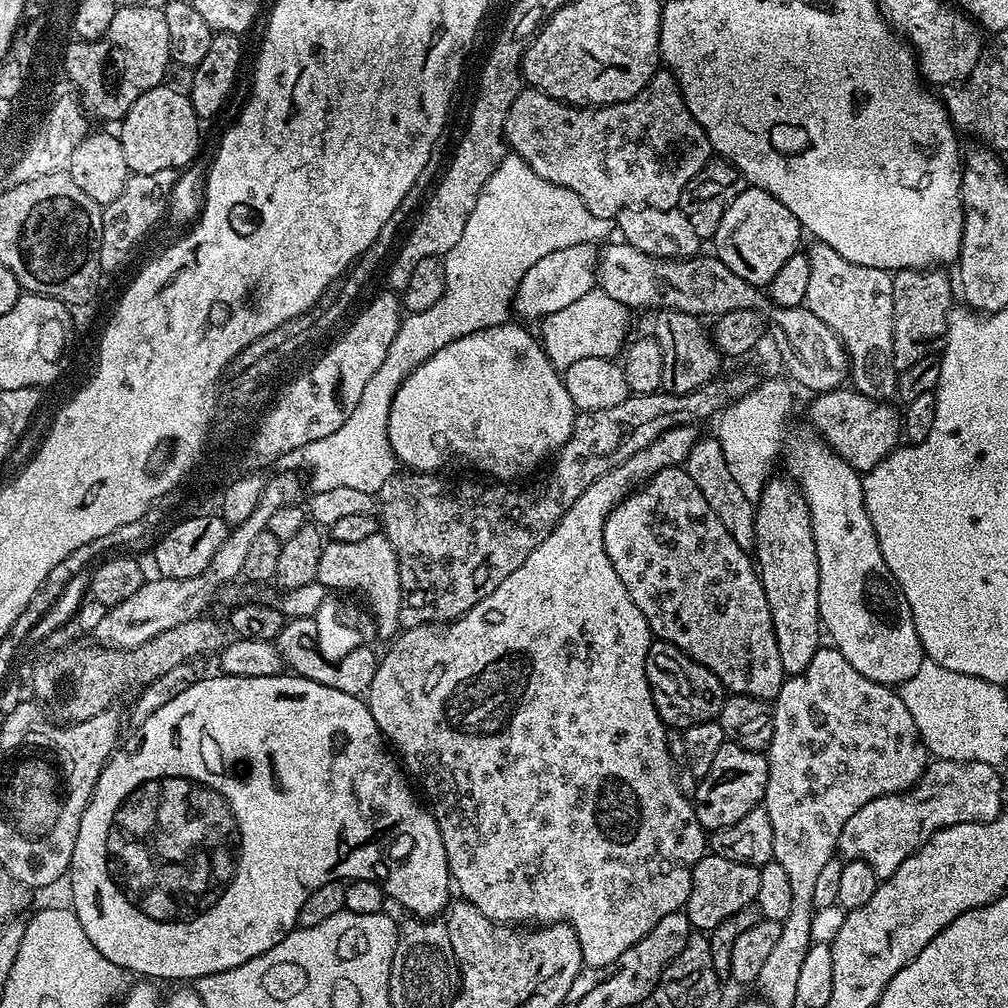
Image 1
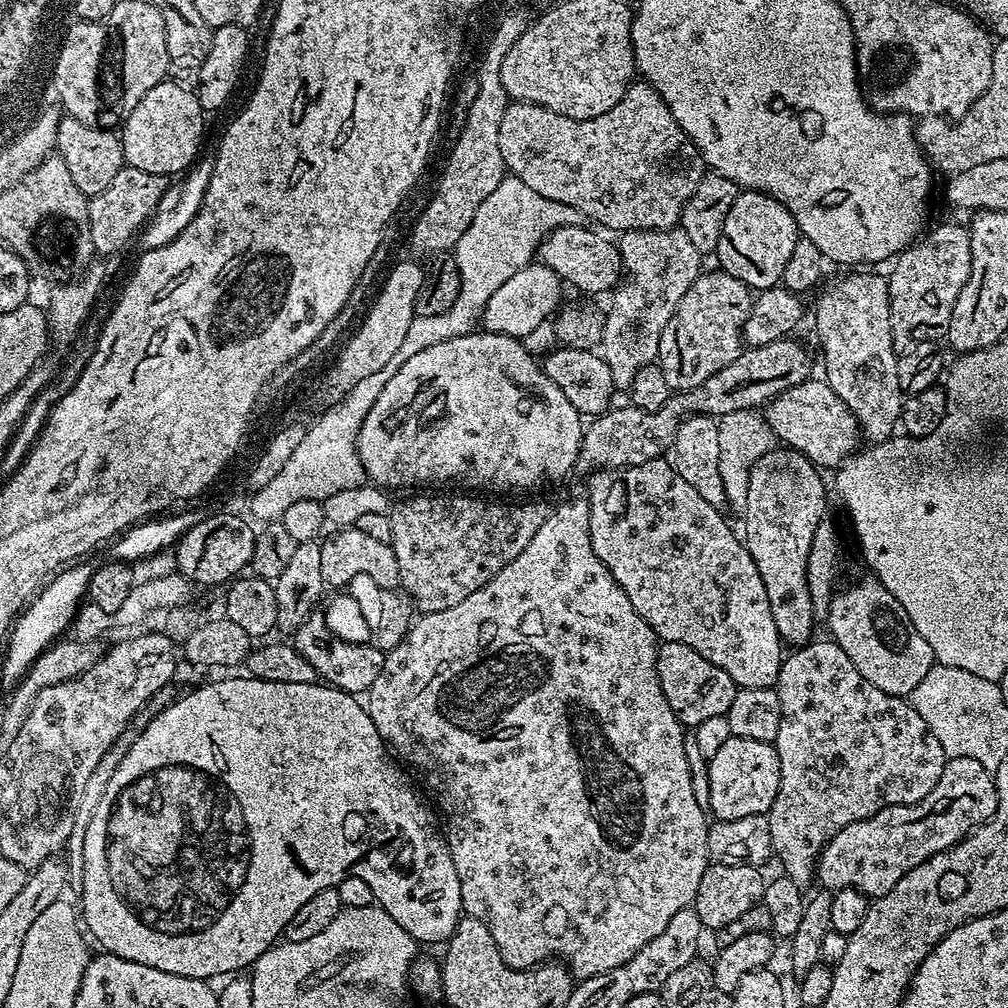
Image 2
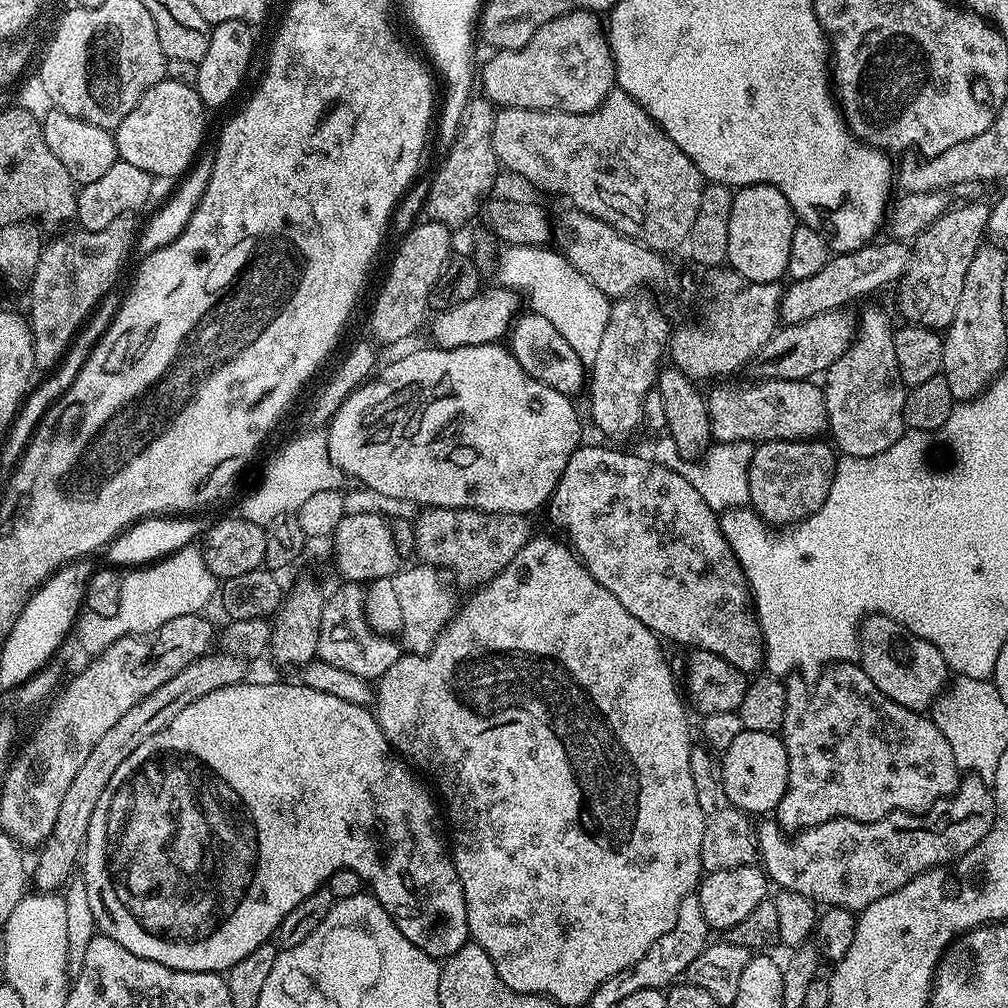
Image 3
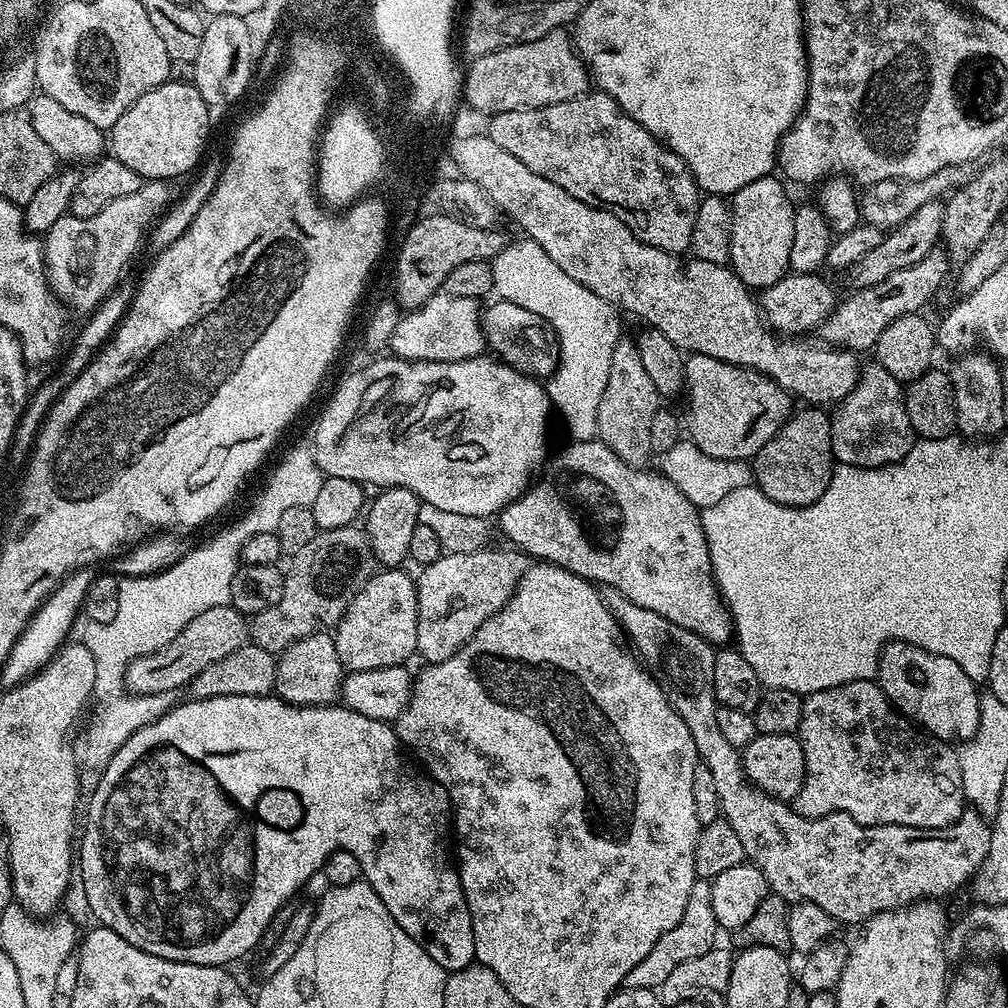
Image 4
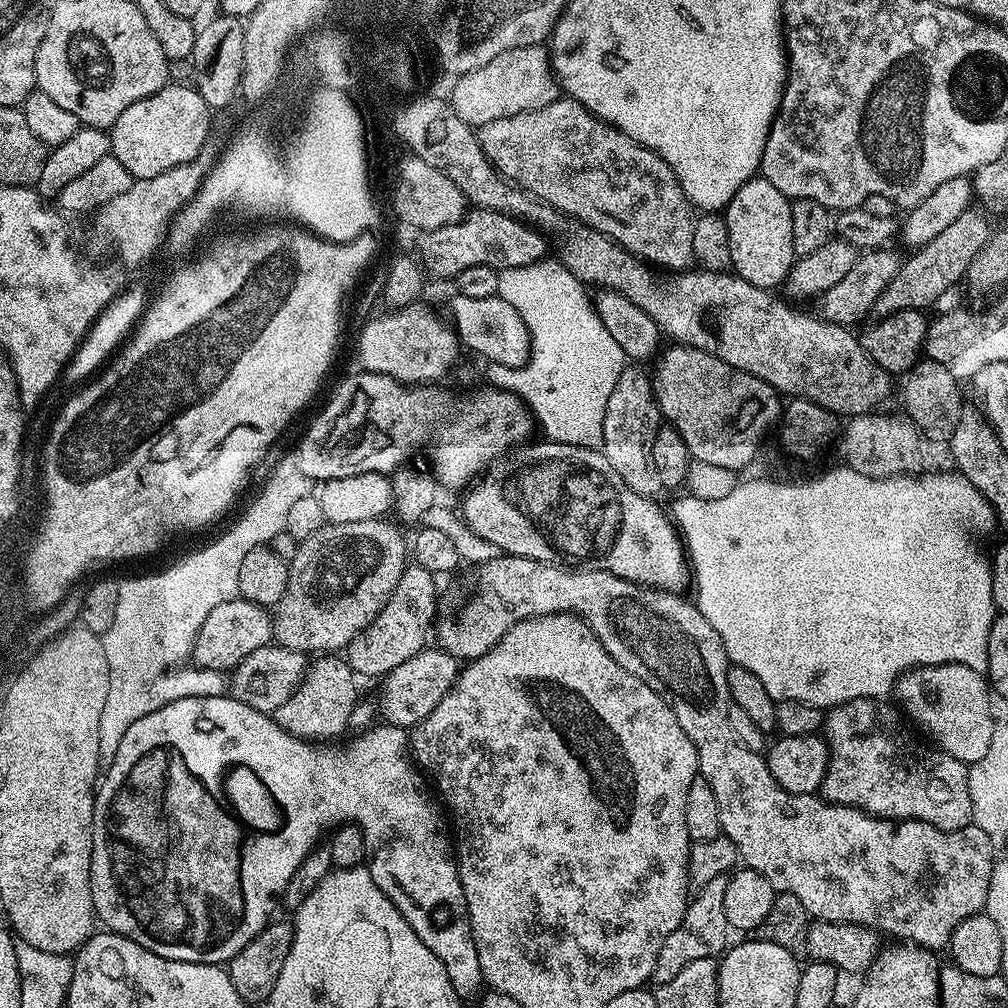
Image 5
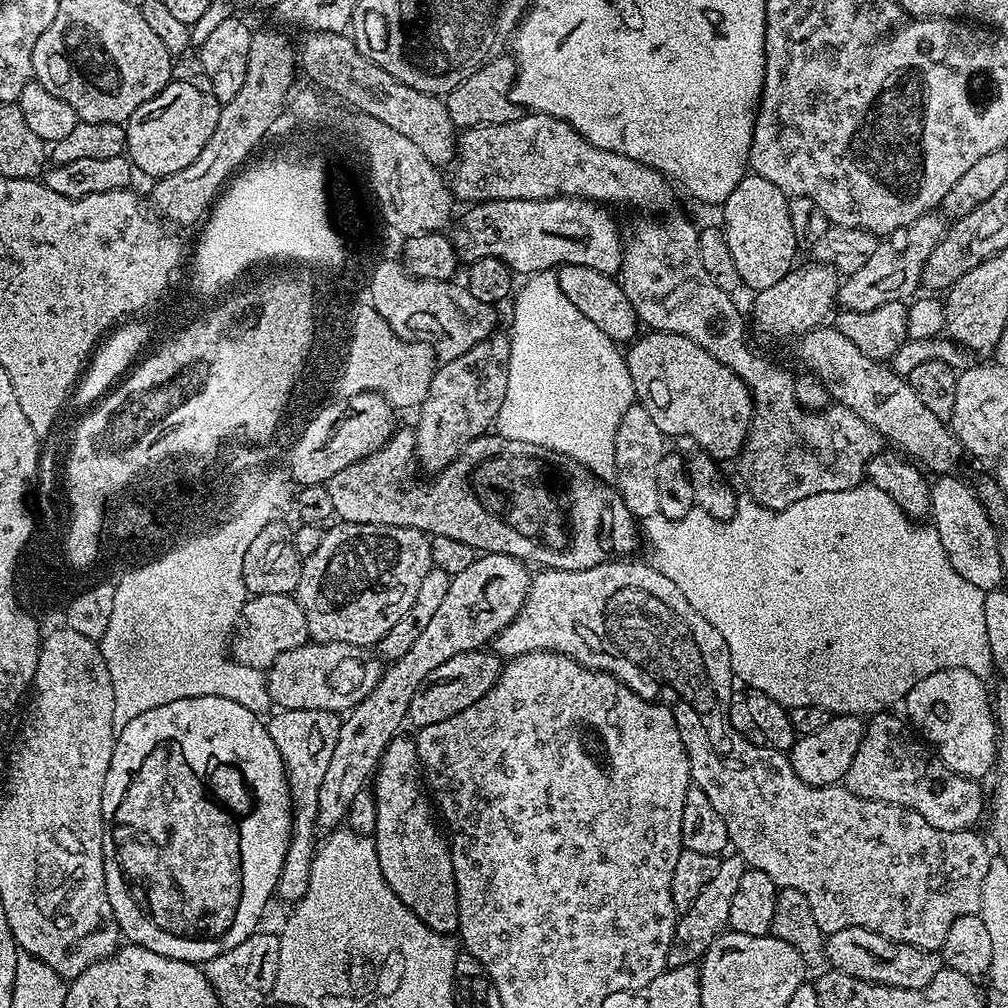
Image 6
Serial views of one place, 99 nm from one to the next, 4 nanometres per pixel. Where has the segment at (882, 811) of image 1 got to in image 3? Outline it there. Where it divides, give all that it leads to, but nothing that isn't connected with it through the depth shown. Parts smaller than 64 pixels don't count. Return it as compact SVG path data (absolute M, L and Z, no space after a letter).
M968 774L950 796L939 800L923 814L892 812L881 820L831 820L814 828L805 828L793 836L783 831L775 819L761 820L764 821L755 825L758 860L777 889L797 892L820 906L863 910L870 906L870 902L886 898L886 894L894 894L894 890L906 886L906 882L918 874L951 865L962 854L974 850L974 846L978 846L978 842L982 842L982 838L986 838L994 826L996 797L993 789L979 776Z

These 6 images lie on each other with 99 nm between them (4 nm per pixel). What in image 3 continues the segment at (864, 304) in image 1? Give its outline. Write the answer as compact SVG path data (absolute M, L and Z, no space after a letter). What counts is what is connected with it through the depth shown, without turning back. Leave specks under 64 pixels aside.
M868 312L859 317L856 334L848 353L834 366L830 366L822 376L824 390L824 409L828 415L827 431L832 432L831 443L843 455L870 458L874 454L882 454L898 442L905 434L906 427L903 420L903 406L906 389L902 378L898 374L898 360L894 354L894 324L888 321L884 312Z

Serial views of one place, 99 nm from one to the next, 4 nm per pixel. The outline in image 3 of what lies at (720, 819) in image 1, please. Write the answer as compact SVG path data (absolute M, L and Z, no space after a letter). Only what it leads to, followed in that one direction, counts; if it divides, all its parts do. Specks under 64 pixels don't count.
M744 730L730 742L718 764L725 801L749 814L775 813L788 789L790 762L783 739L774 732Z

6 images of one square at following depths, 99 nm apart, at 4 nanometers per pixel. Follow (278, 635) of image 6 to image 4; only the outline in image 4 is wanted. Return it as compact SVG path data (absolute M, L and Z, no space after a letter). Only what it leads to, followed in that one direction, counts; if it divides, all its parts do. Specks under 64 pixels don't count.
M231 604L202 610L202 614L198 614L198 618L189 622L166 646L128 663L124 671L127 691L137 696L149 696L159 692L176 692L183 684L184 687L191 685L192 679L206 670L210 662L218 662L218 658L226 658L226 654L249 643L248 625L245 616Z

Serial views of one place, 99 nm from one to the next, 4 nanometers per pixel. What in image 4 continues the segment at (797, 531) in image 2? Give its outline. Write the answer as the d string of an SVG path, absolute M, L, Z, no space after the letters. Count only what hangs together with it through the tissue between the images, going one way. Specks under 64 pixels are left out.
M804 406L801 412L800 409L793 411L778 434L770 438L770 442L766 442L751 461L755 487L760 488L766 498L779 504L791 504L793 508L813 504L822 498L822 494L826 494L826 486L830 486L834 467L831 425L831 415L823 407Z

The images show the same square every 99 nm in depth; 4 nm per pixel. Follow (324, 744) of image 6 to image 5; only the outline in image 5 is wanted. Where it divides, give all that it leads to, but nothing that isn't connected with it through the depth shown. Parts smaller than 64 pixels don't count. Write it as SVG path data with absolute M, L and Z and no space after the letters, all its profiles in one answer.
M324 654L307 665L304 681L290 694L290 698L274 714L274 719L282 730L292 736L309 742L328 742L331 736L340 736L349 731L350 714L358 702L356 696L357 677L347 659L336 654Z

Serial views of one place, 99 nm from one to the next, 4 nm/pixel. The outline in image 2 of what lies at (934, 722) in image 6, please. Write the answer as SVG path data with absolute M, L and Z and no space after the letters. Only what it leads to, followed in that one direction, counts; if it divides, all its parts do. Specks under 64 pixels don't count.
M867 579L850 585L848 592L841 596L831 597L826 608L831 639L846 650L846 658L854 662L866 682L891 696L911 697L914 686L926 678L936 663L936 656L930 650L930 642L914 630L914 622L910 622L910 614L906 614L898 598L894 598L880 580Z

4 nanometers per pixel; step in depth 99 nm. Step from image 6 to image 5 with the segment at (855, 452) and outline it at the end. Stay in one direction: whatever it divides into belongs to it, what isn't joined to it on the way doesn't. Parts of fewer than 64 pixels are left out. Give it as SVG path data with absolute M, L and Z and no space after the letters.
M558 98L538 110L498 118L498 122L484 124L478 130L478 139L486 158L505 180L525 192L531 192L565 216L588 224L628 252L649 265L661 264L664 270L688 270L693 267L694 209L674 170L656 153L622 134L612 124L599 120L579 100Z

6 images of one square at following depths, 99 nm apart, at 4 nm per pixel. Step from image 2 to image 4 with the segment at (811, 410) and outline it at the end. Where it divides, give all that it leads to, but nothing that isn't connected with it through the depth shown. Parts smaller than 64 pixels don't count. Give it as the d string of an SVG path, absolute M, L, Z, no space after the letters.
M689 355L684 362L684 391L688 396L688 420L686 416L686 432L697 444L702 454L718 459L736 459L751 461L770 438L778 434L778 430L788 421L794 411L793 397L779 388L769 376L754 372L750 368L742 368L739 364L726 364L709 356Z

